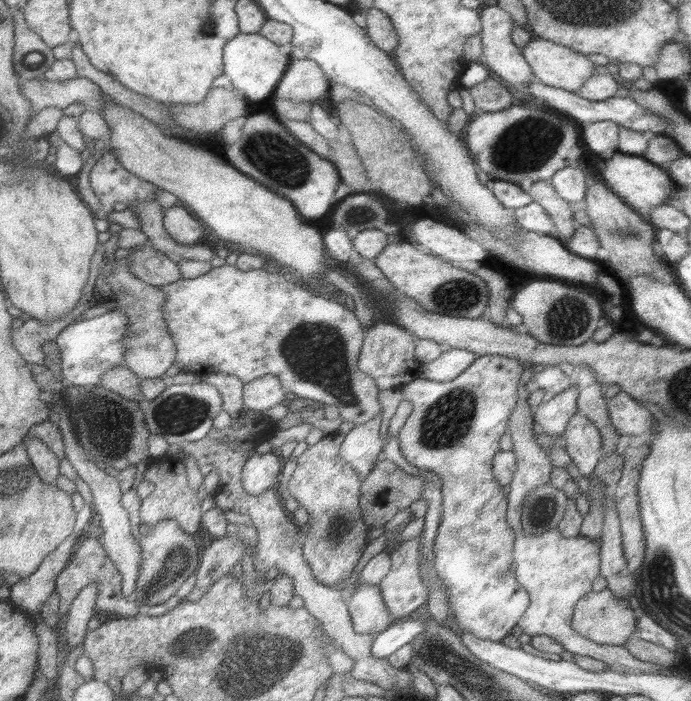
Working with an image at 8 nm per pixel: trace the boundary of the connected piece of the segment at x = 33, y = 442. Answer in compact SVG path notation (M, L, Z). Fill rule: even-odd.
M27 438L23 444L27 448L31 464L33 464L35 472L39 474L41 482L49 484L49 486L55 486L57 478L61 476L59 468L57 468L59 466L57 454L51 452L51 448L47 444L43 444L41 440L37 440L37 438Z

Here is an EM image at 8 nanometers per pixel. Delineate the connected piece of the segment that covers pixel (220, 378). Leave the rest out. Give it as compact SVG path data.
M213 372L213 374L201 374L201 382L213 384L221 398L223 398L223 410L233 418L239 418L245 412L243 406L243 382L239 382L235 376Z

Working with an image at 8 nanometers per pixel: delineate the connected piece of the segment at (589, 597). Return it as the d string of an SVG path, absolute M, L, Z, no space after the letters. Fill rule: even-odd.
M601 590L601 592L589 592L583 598L579 598L575 610L573 610L573 620L571 628L581 634L583 638L595 642L595 644L607 644L607 646L625 646L631 636L637 634L637 618L635 612L629 608L629 604L621 598L615 598L611 590Z

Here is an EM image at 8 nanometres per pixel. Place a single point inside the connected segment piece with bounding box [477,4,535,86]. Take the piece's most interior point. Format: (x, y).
(500, 55)

